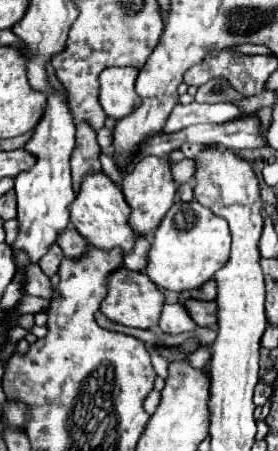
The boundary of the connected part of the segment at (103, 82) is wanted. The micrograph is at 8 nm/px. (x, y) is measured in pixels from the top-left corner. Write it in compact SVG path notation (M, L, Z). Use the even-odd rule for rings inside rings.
M132 66L126 68L106 68L100 74L100 104L106 116L122 120L130 116L138 106L140 98L134 90L138 70Z

